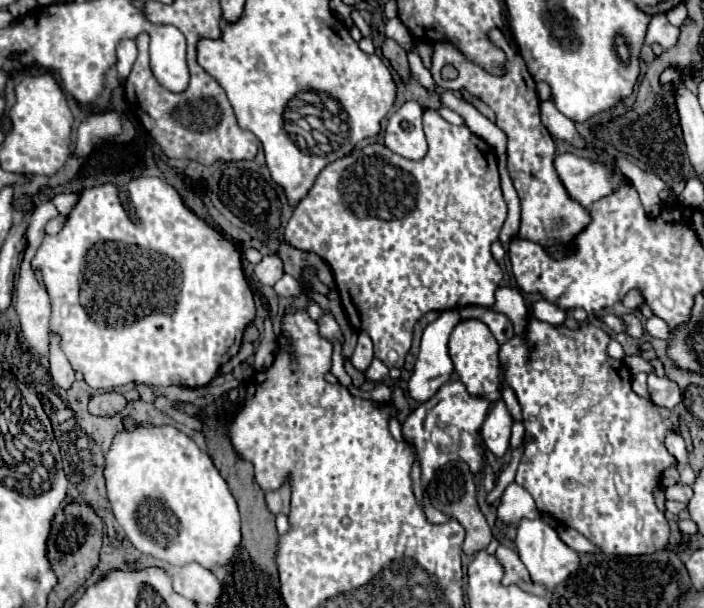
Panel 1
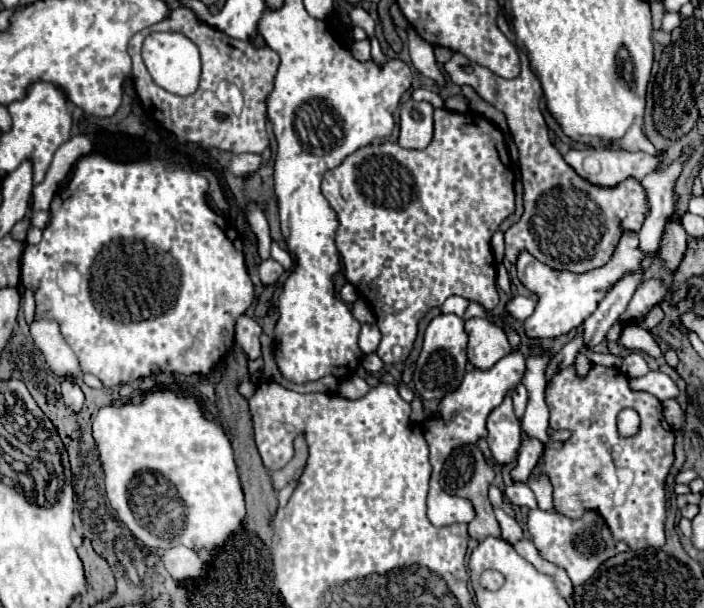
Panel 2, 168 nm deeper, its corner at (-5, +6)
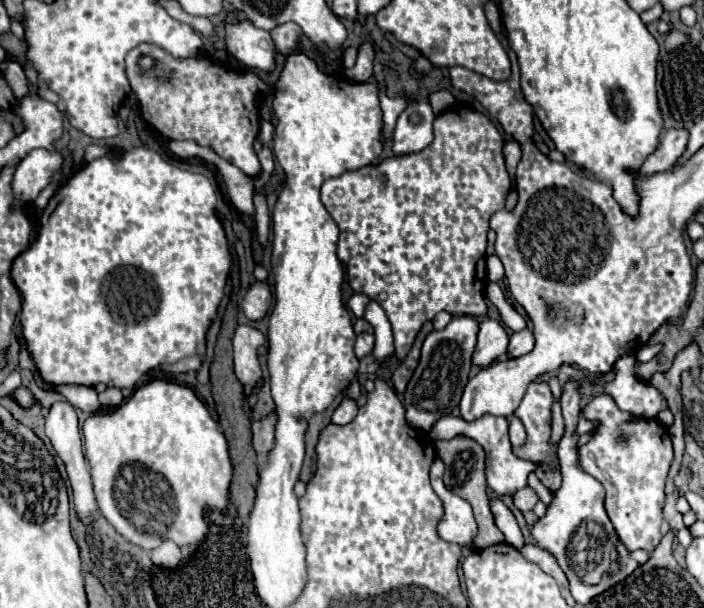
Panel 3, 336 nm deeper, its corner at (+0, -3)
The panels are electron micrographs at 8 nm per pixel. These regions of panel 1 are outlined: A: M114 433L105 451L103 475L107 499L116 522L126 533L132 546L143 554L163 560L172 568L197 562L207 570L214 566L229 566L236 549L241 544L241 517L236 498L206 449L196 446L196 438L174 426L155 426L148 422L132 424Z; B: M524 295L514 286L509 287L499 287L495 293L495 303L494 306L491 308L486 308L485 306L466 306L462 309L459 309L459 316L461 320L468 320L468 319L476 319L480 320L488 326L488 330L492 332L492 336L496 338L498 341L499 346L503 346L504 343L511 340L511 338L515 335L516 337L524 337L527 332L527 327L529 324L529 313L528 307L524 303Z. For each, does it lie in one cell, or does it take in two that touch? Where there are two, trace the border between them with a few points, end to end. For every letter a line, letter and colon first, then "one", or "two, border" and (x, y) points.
A: one
B: two, border (489, 308), (502, 312), (512, 324), (515, 334)

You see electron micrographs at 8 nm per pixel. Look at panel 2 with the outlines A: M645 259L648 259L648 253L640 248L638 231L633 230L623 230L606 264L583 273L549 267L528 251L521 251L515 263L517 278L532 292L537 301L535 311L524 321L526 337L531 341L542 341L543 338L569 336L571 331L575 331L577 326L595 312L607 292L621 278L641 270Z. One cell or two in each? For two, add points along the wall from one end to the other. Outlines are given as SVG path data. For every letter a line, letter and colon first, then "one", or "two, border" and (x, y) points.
A: one

